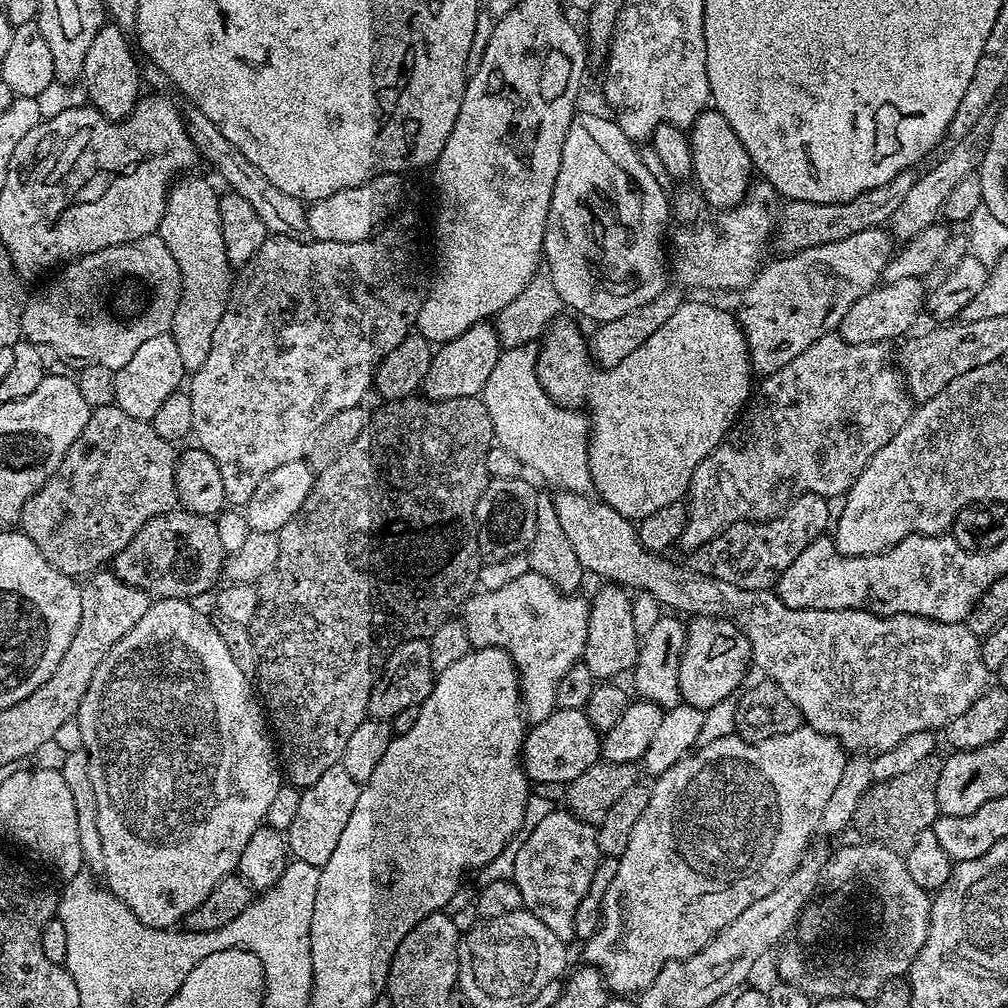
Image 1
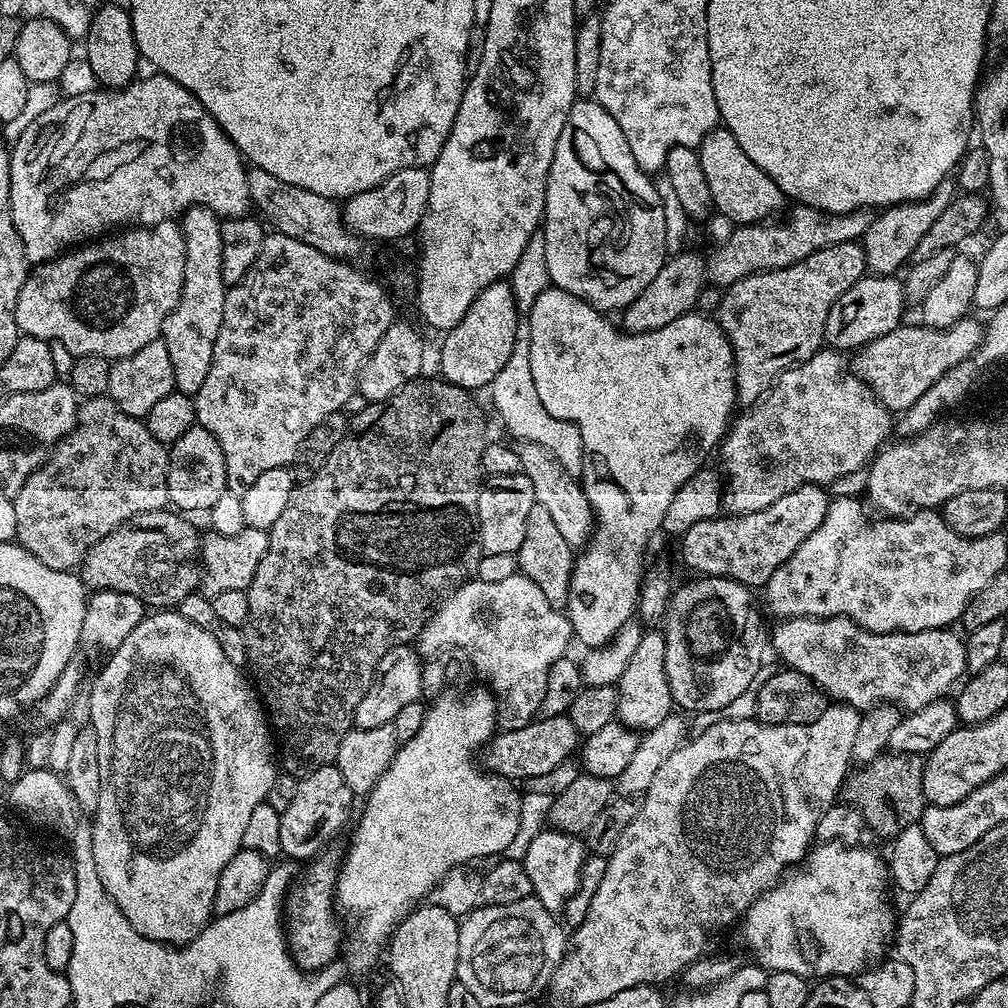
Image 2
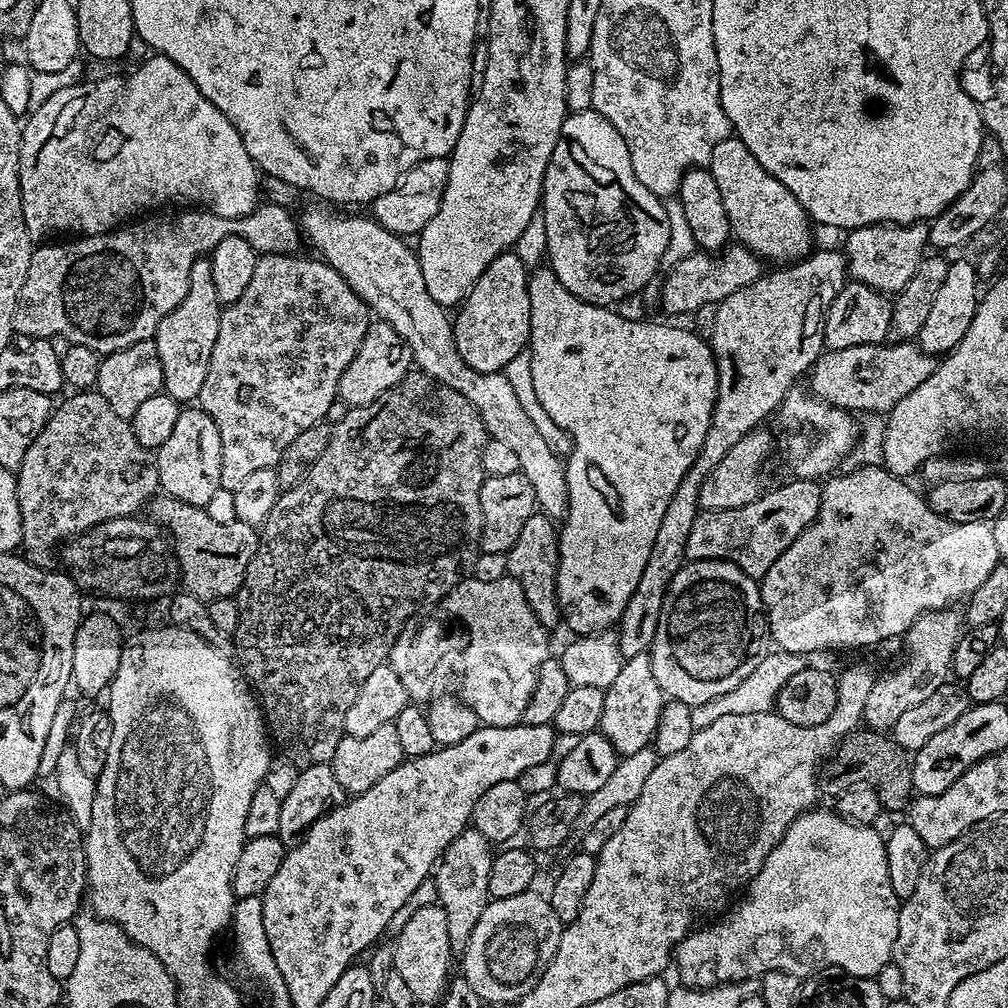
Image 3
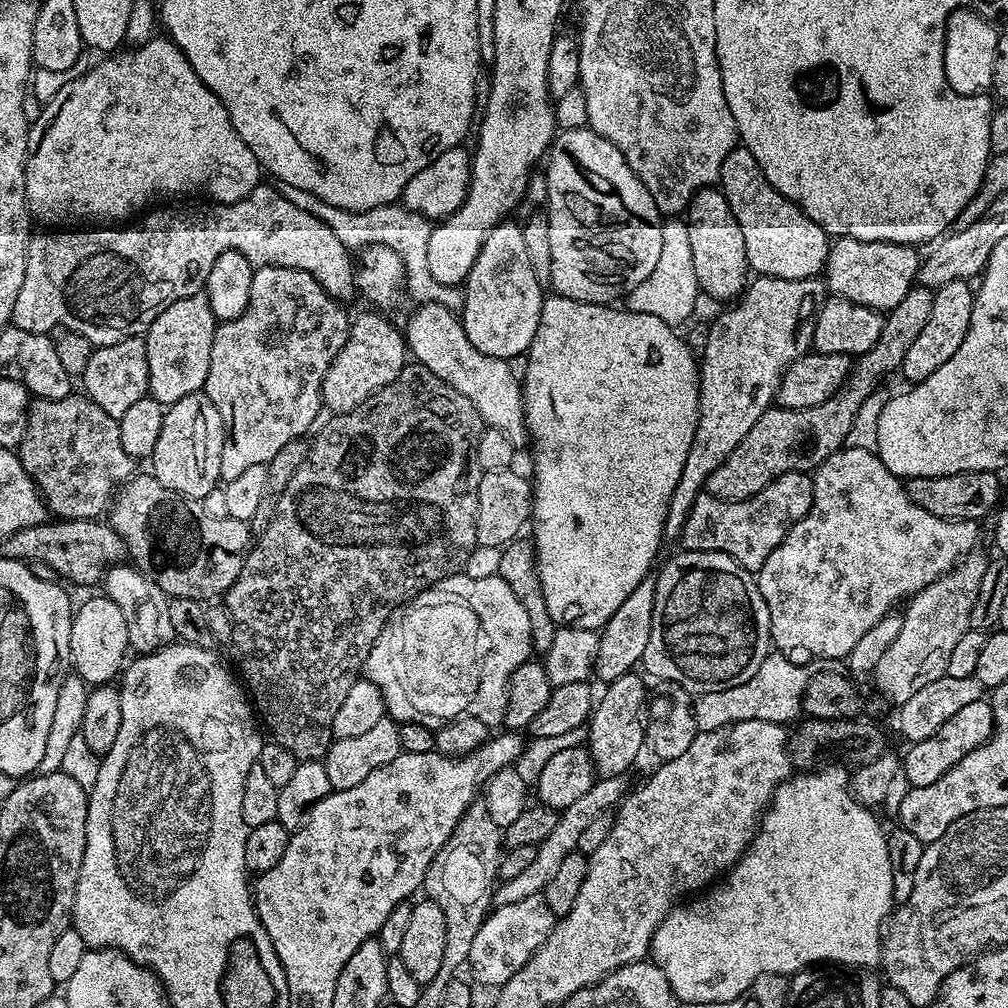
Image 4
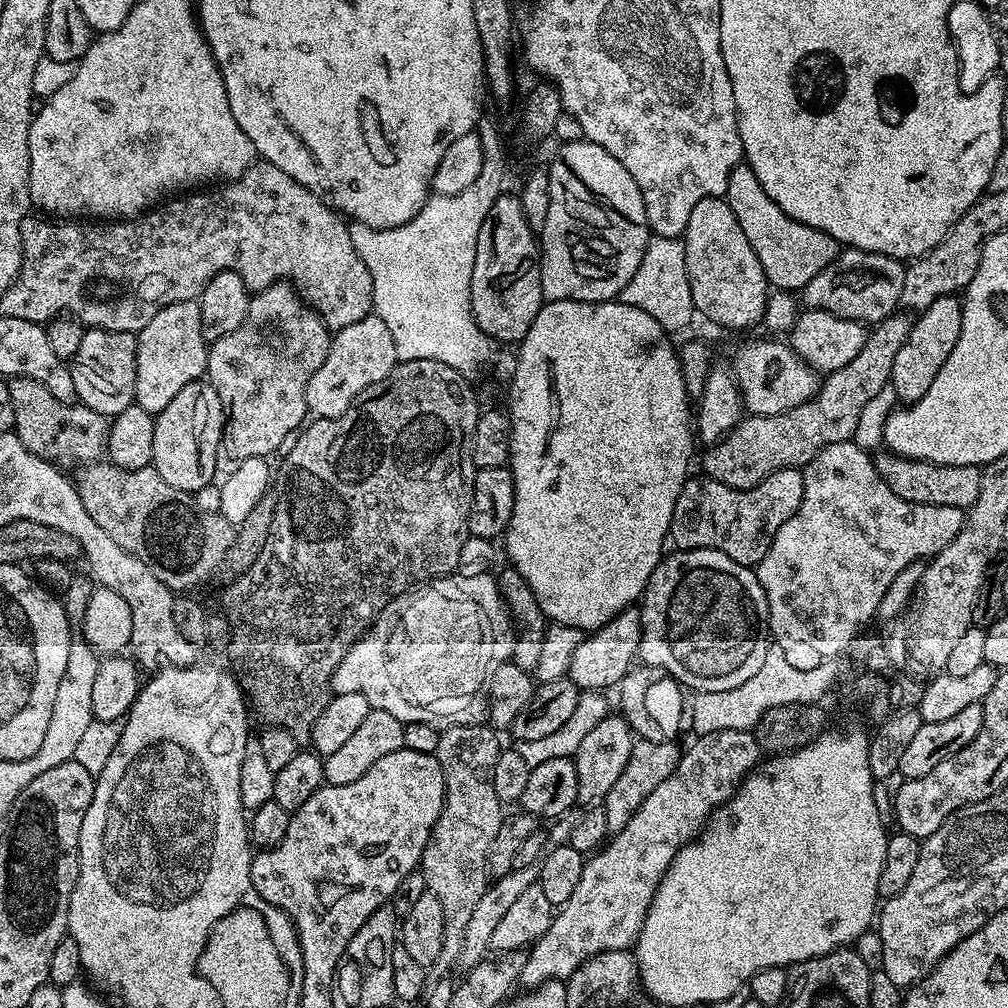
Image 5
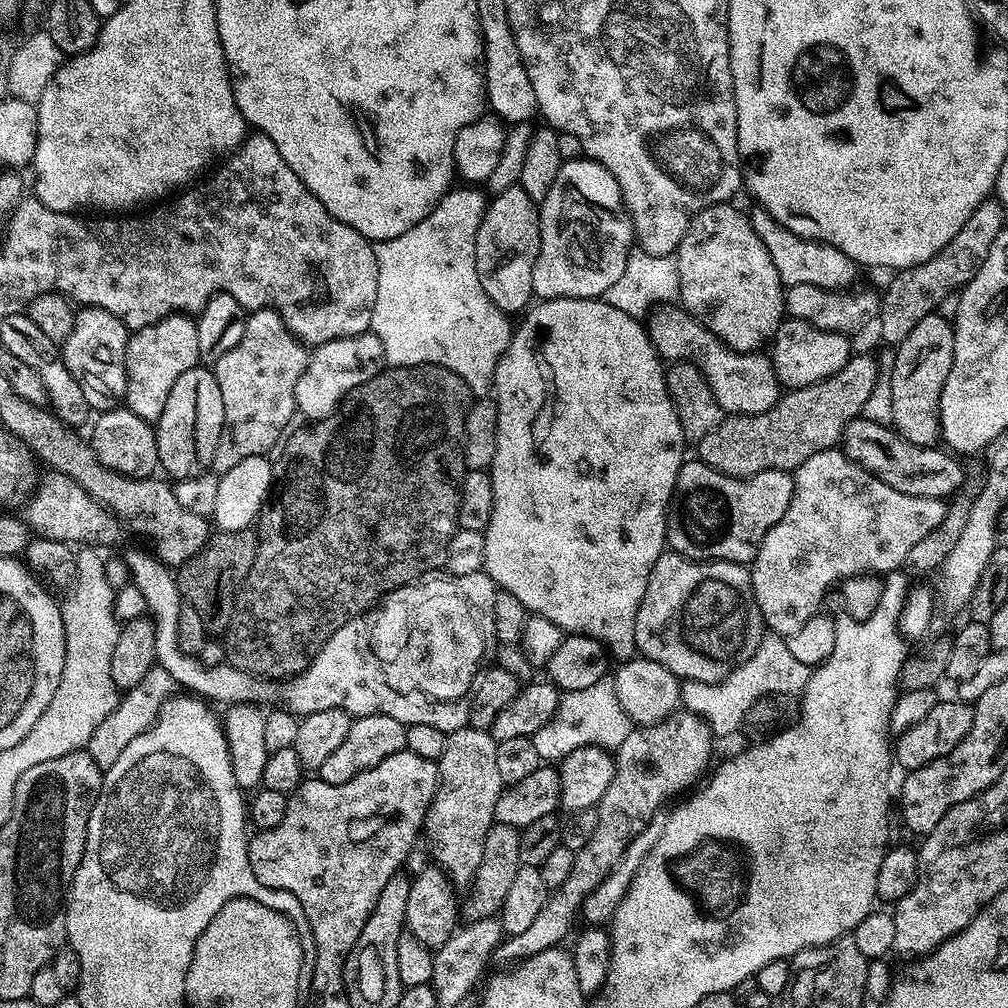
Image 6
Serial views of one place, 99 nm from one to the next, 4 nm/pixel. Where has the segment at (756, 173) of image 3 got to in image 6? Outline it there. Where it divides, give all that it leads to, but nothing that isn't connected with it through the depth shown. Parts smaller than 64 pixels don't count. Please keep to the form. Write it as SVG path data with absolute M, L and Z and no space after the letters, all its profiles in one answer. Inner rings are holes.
M759 206L753 207L750 219L754 226L754 234L762 238L762 246L766 246L770 253L770 262L774 262L774 270L778 270L778 278L785 289L790 286L822 286L823 288L847 289L856 281L858 265L842 250L821 240L807 240L790 230L786 230L771 216L766 209Z

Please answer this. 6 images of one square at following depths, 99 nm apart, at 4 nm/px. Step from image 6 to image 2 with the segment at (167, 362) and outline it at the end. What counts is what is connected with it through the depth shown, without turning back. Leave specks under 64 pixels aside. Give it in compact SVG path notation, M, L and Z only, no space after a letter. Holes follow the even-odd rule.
M208 208L187 209L182 216L184 230L184 281L182 294L170 310L164 323L162 339L170 354L170 366L174 366L175 391L195 397L196 391L206 382L214 358L214 342L222 326L222 306L226 285L222 278L221 217Z

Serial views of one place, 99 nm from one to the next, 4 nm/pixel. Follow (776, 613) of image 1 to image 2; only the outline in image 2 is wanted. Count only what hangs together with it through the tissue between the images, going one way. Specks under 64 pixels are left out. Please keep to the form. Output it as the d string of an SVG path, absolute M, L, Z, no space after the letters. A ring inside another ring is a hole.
M523 441L517 445L516 453L519 456L521 473L528 477L534 486L536 503L546 506L562 538L566 538L573 550L583 549L594 536L592 503L586 498L583 483L566 472L564 466L544 446ZM794 616L781 619L777 624L780 625L773 632L771 629L770 632L771 651L773 648L785 660L783 663L789 669L800 671L807 679L812 680L823 691L829 701L849 704L851 708L867 710L869 708L877 708L882 704L895 704L897 708L903 710L905 713L917 712L918 710L922 710L924 706L930 706L930 702L945 699L965 679L968 672L968 659L966 658L966 650L964 649L964 640L958 633L952 632L956 630L953 630L951 627L931 628L930 630L922 630L921 632L871 632L862 626L858 626L852 620L847 620L844 616L825 616L823 618L818 616Z

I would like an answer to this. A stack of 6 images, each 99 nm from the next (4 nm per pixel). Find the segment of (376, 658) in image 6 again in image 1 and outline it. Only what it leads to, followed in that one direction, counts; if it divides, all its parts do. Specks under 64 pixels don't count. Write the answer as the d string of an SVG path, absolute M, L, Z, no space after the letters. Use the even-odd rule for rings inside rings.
M530 570L522 574L518 582L502 586L502 590L477 591L462 605L462 623L470 644L476 648L501 648L514 662L516 673L520 675L520 703L529 725L541 724L556 711L556 691L562 674L566 674L570 666L581 663L588 637L589 606L589 601L582 597L580 594L560 592L553 584L546 582L542 574Z

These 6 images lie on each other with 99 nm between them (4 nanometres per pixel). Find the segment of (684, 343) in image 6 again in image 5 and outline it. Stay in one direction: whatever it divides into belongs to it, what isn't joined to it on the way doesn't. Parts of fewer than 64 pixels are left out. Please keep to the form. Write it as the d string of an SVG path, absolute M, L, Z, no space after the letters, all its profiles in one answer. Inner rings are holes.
M758 340L754 344L744 344L736 352L730 363L731 371L736 377L740 394L744 397L745 409L754 416L773 416L786 410L794 410L794 406L802 406L820 388L821 377L806 361L801 360L797 352L793 352L787 343L779 344L776 340Z

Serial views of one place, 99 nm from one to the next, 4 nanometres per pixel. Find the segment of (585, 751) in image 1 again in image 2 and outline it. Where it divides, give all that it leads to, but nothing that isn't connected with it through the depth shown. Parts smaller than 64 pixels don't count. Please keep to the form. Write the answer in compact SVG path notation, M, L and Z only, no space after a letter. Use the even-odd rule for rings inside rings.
M566 714L537 718L532 723L522 726L522 730L501 731L492 736L486 744L486 768L489 772L497 772L499 776L513 782L531 782L538 774L550 774L554 766L573 759L581 740L580 731Z

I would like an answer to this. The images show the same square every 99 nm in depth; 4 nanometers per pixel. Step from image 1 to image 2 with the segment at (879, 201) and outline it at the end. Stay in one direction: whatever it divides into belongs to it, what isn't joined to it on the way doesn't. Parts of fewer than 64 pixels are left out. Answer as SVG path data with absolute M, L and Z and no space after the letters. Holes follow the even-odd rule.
M796 204L793 209L788 220L782 221L781 224L761 222L733 227L728 241L721 248L714 249L704 264L704 272L708 275L707 283L727 286L750 274L794 266L794 262L810 258L810 254L821 252L830 246L838 246L842 242L851 240L859 241L866 234L866 230L870 230L874 217L867 208L859 208L842 214L823 212L814 206L805 204Z

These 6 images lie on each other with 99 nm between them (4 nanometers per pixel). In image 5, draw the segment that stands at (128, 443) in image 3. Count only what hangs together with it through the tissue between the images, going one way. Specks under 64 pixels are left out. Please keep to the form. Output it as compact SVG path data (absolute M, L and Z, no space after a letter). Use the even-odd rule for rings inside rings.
M14 376L7 381L7 386L14 406L16 436L38 458L50 460L57 466L83 466L99 461L107 453L109 417L90 410L82 403L67 404L54 398L44 383L34 378Z

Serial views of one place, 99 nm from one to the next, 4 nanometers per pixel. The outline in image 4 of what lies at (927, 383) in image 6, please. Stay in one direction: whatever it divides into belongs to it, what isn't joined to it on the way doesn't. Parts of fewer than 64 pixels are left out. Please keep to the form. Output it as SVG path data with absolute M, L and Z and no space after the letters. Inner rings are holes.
M955 280L946 286L935 289L932 305L930 306L930 318L926 326L922 326L922 334L914 338L910 350L906 350L906 358L902 365L902 376L908 382L925 380L942 362L950 362L954 358L954 350L962 346L962 338L970 330L970 314L974 310L974 288L969 281Z

